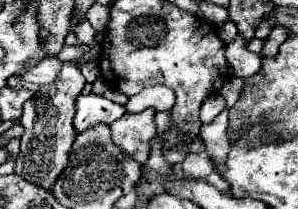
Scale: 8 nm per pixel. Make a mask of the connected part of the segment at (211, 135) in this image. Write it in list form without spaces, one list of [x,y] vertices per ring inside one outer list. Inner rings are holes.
[[[217,115],[211,123],[201,125],[201,133],[199,137],[205,141],[207,147],[207,155],[215,165],[215,171],[219,175],[225,175],[225,161],[227,161],[227,153],[229,153],[229,139],[227,139],[227,125],[229,125],[229,115]]]

